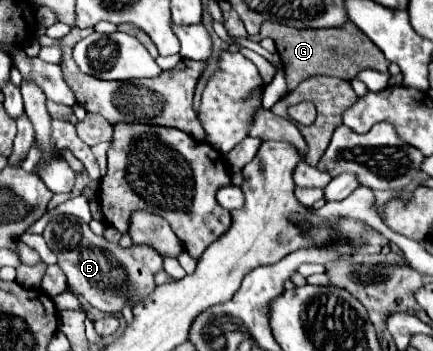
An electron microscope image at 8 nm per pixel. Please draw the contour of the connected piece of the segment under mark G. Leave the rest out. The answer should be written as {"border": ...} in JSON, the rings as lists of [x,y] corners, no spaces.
{"border":[[[264,22],[260,28],[260,38],[272,38],[276,42],[278,54],[284,64],[284,74],[288,82],[286,94],[290,94],[302,80],[310,76],[336,76],[344,80],[354,80],[358,72],[372,68],[380,72],[388,72],[388,60],[380,52],[380,48],[374,46],[374,42],[360,32],[358,26],[352,22],[346,22],[338,28],[322,28],[322,30],[296,30],[284,24],[276,22]]]}

